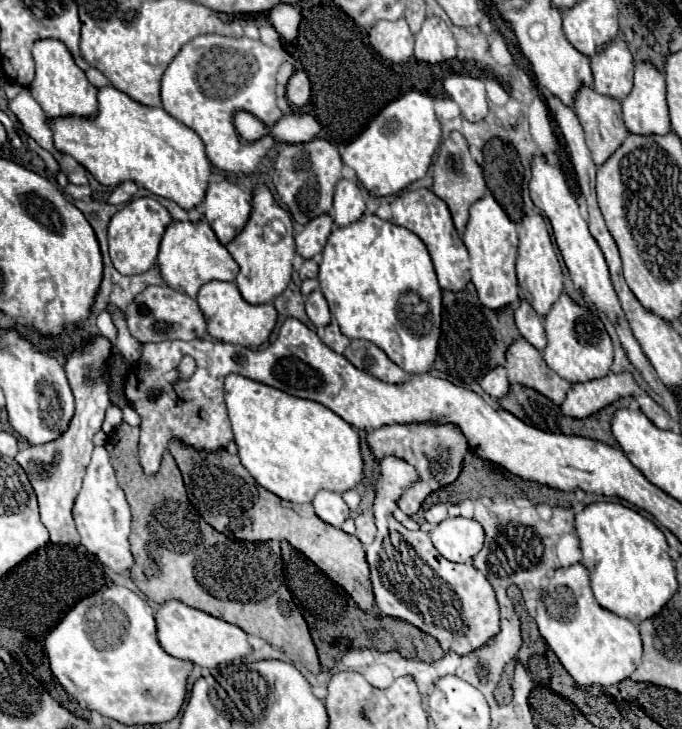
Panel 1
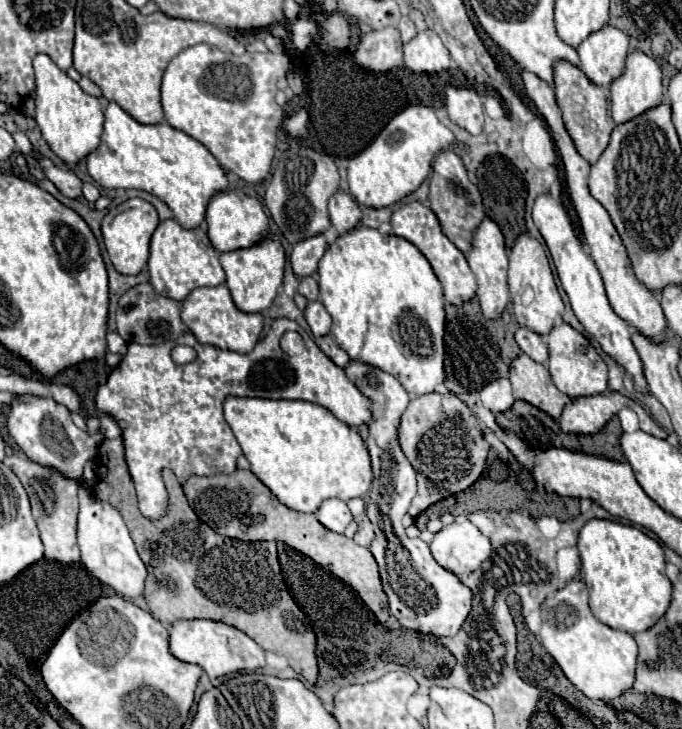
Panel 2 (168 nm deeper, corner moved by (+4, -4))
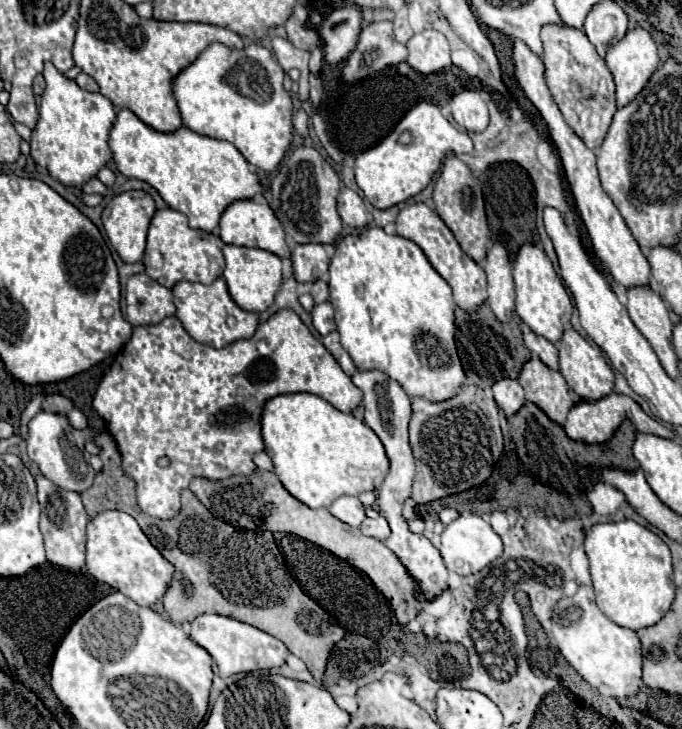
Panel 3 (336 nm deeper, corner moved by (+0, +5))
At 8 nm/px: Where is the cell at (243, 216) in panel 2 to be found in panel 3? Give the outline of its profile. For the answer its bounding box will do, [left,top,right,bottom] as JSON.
[220,198,290,258]

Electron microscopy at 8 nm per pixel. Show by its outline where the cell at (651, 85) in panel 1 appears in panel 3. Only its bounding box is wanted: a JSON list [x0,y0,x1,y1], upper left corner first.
[604,26,660,108]

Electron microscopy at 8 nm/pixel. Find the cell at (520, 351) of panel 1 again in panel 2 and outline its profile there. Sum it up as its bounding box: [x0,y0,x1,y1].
[510,353,568,421]

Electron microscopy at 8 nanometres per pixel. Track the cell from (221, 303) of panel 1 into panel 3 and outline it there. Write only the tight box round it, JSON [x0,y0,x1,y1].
[172,278,258,348]

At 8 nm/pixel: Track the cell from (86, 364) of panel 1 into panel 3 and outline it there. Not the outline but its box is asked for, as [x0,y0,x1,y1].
[36,476,90,572]

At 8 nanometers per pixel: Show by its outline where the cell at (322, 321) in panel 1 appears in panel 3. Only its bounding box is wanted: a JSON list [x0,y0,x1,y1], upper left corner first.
[312,302,336,336]

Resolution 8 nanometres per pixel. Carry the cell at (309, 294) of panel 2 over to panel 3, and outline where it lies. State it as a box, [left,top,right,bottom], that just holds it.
[310,280,330,304]

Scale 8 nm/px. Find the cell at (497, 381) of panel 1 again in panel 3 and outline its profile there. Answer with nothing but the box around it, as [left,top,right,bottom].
[492,378,526,416]

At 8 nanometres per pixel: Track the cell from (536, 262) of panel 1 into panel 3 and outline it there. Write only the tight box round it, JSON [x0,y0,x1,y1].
[514,244,572,344]

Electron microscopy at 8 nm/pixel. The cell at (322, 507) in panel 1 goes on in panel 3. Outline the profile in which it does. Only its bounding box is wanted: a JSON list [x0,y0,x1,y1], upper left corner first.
[328,496,366,526]

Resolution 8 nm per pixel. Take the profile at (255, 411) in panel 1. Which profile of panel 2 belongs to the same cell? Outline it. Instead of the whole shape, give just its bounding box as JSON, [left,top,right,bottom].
[224,397,372,513]

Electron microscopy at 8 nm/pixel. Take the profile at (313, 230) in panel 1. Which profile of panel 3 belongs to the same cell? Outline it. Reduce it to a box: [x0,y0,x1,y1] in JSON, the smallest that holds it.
[292,244,330,282]

